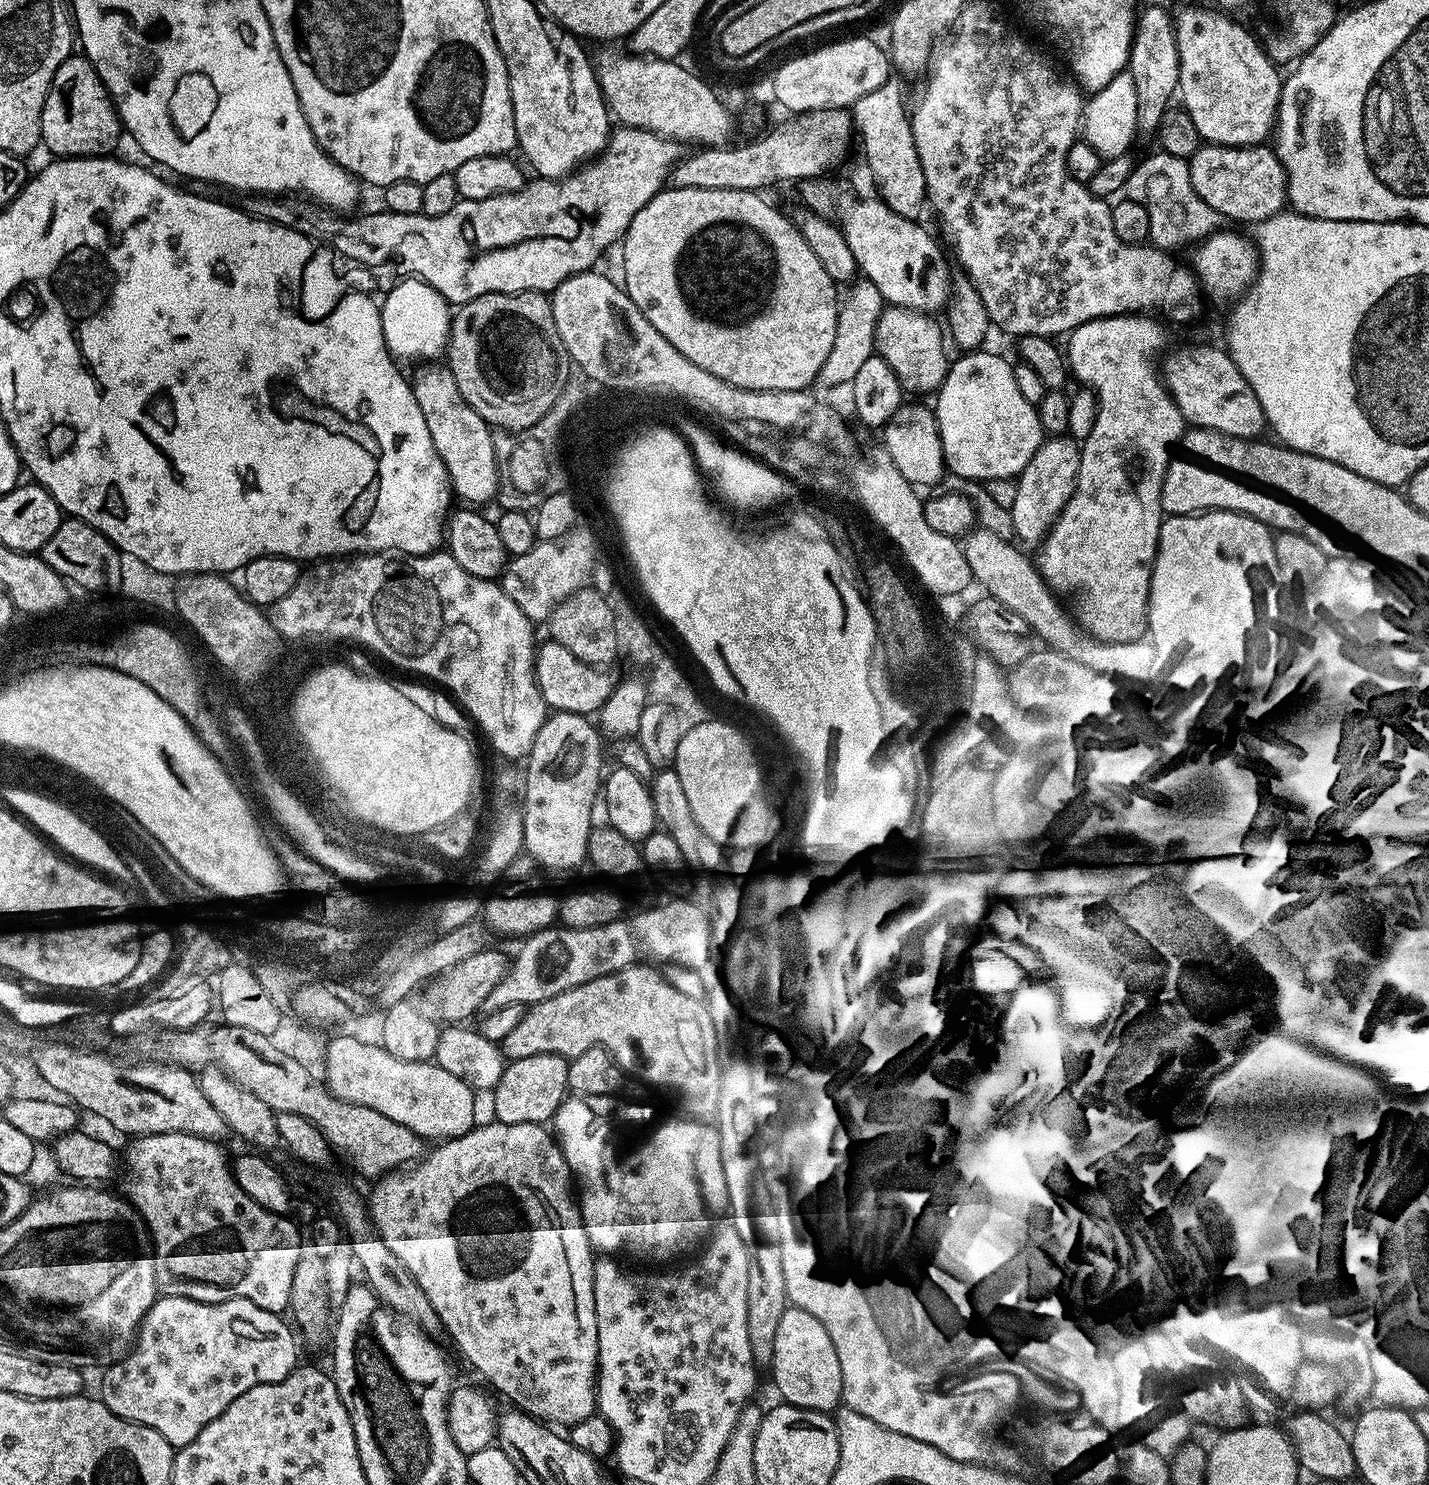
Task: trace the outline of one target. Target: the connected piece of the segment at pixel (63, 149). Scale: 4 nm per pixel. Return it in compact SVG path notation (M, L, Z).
M83 54L67 56L52 79L46 102L42 106L40 139L53 157L107 156L122 137L120 115L104 89L94 66Z

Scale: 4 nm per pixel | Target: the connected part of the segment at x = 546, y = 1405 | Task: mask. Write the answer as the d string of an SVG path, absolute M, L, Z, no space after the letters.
M481 1123L479 1126L473 1126L463 1136L454 1136L437 1143L432 1153L429 1151L407 1170L397 1170L389 1172L387 1176L379 1177L373 1183L376 1185L372 1188L372 1197L367 1197L366 1200L370 1223L376 1235L386 1244L386 1250L390 1250L390 1254L394 1254L394 1258L398 1258L398 1262L402 1262L402 1266L410 1270L414 1282L422 1286L430 1306L434 1306L434 1314L438 1314L444 1332L452 1335L457 1350L502 1395L509 1396L515 1407L541 1422L551 1422L553 1425L565 1424L565 1426L581 1424L587 1416L597 1411L598 1318L594 1314L594 1278L592 1277L594 1249L588 1245L584 1223L580 1221L578 1200L574 1195L574 1177L559 1143L545 1125L491 1123L484 1125Z

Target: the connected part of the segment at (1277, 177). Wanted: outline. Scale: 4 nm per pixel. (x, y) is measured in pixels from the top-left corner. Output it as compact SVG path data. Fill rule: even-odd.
M1201 143L1193 156L1187 157L1190 182L1206 202L1225 221L1237 220L1251 226L1285 211L1288 204L1288 178L1282 162L1271 147L1253 144L1250 148Z

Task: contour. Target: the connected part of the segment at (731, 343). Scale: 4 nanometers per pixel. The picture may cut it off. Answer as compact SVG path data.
M665 187L630 222L628 231L622 237L624 244L624 280L622 287L629 298L642 310L642 314L694 366L702 366L710 374L722 378L739 388L750 390L804 390L811 380L815 381L822 370L822 362L826 362L826 354L834 346L834 330L836 329L836 313L838 311L838 284L826 274L825 267L818 262L818 257L795 223L788 221L778 209L763 200L759 191L746 190L702 190L701 188Z

